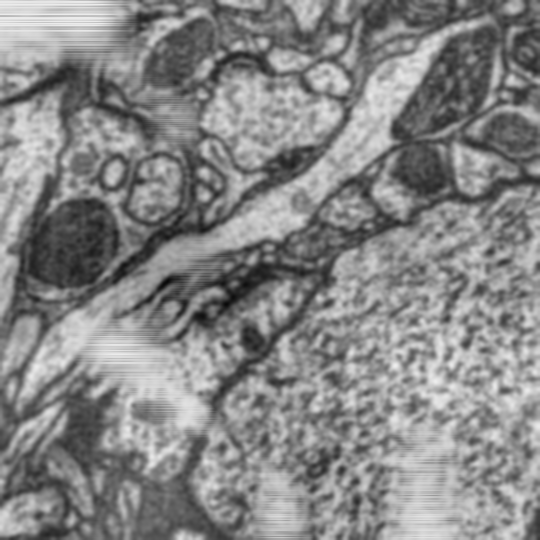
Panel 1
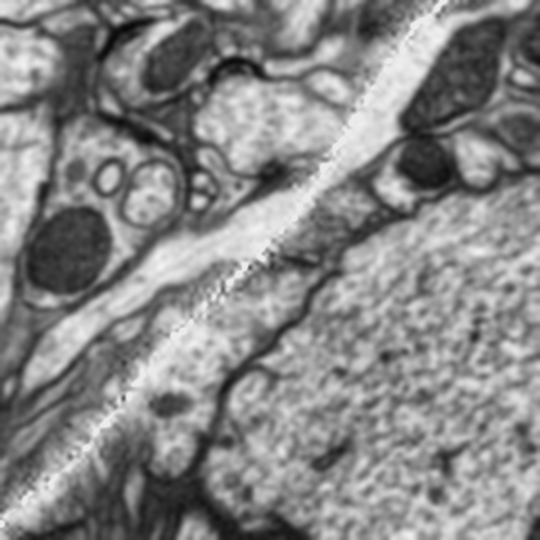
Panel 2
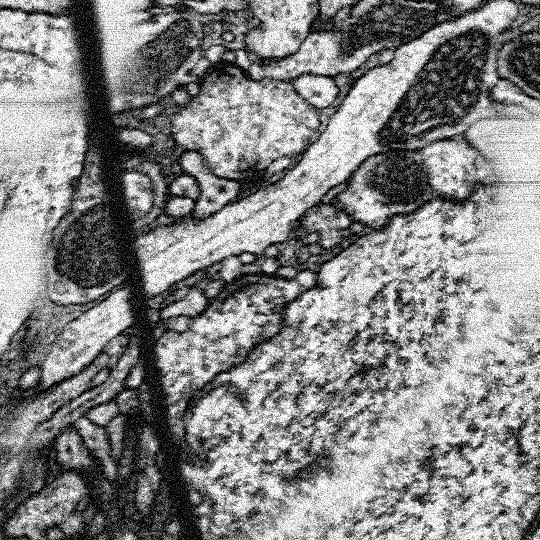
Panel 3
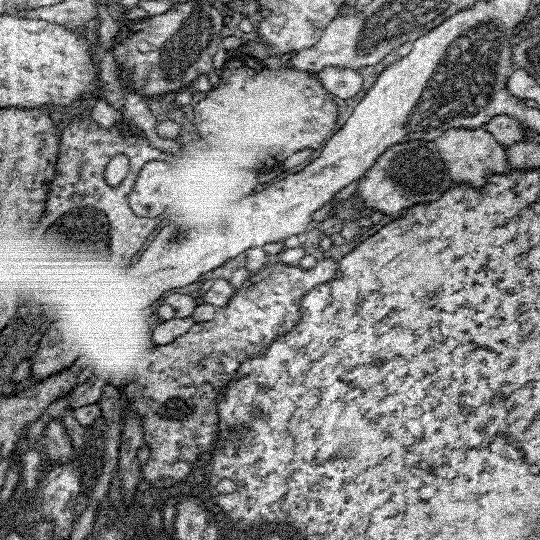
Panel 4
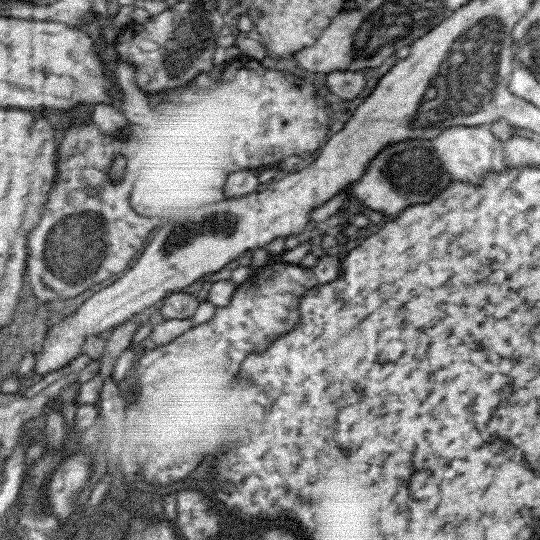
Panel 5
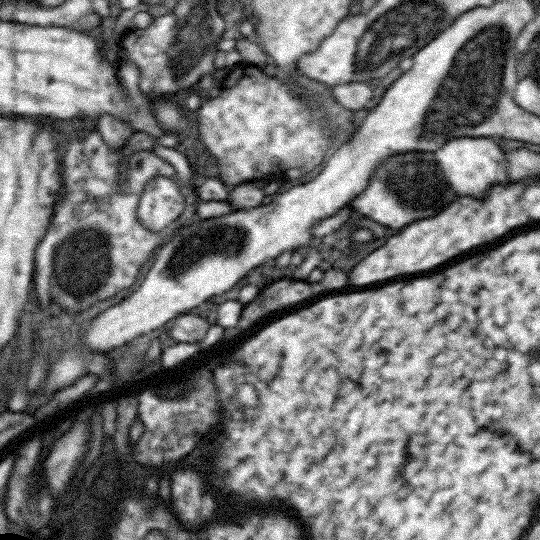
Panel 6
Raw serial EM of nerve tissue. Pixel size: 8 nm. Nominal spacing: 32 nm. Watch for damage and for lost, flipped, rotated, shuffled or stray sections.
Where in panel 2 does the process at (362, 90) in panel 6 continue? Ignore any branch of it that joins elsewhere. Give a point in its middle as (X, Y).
(334, 88)

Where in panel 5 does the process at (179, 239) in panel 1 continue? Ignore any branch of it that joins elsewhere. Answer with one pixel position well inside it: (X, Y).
(459, 74)

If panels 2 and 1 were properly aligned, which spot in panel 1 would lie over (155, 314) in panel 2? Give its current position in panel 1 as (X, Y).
(159, 307)

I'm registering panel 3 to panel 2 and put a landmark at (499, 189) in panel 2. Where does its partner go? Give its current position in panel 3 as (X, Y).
(475, 204)

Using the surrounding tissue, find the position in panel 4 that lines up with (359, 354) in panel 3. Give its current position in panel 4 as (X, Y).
(375, 346)

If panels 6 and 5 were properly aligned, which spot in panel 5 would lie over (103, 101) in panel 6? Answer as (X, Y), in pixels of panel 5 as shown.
(100, 94)

